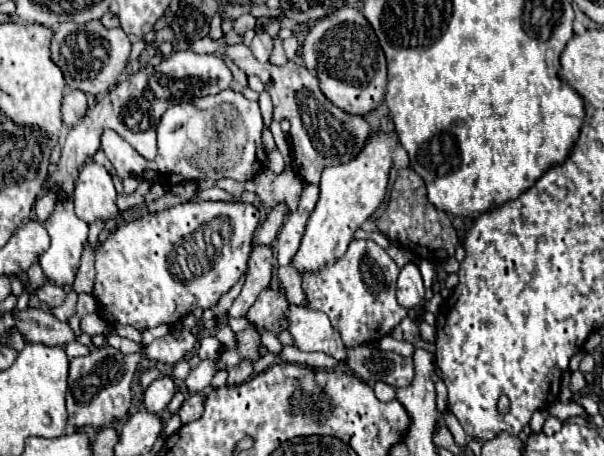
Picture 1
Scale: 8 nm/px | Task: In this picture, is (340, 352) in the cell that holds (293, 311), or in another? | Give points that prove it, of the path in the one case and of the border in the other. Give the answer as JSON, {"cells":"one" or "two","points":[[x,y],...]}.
{"cells":"one","points":[[339,347]]}

